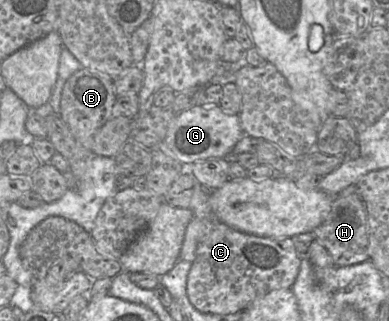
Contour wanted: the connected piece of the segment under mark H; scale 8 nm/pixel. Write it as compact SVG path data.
M356 185L349 186L333 197L331 211L313 235L327 250L337 267L351 266L369 260L366 203L356 192Z

